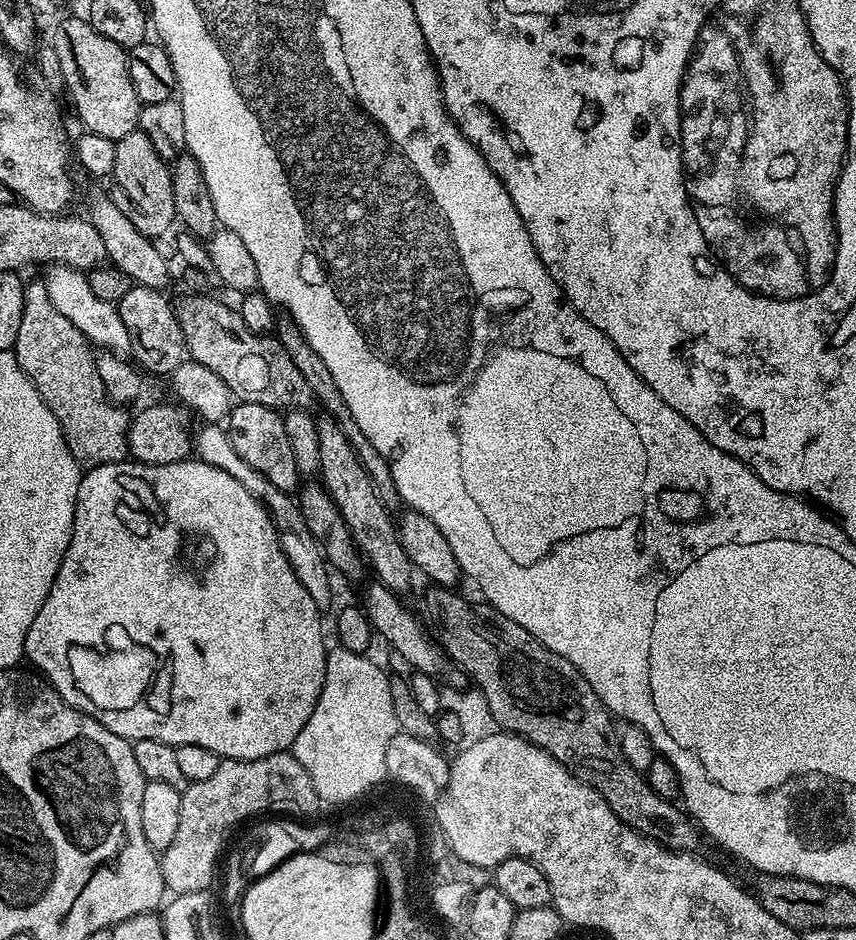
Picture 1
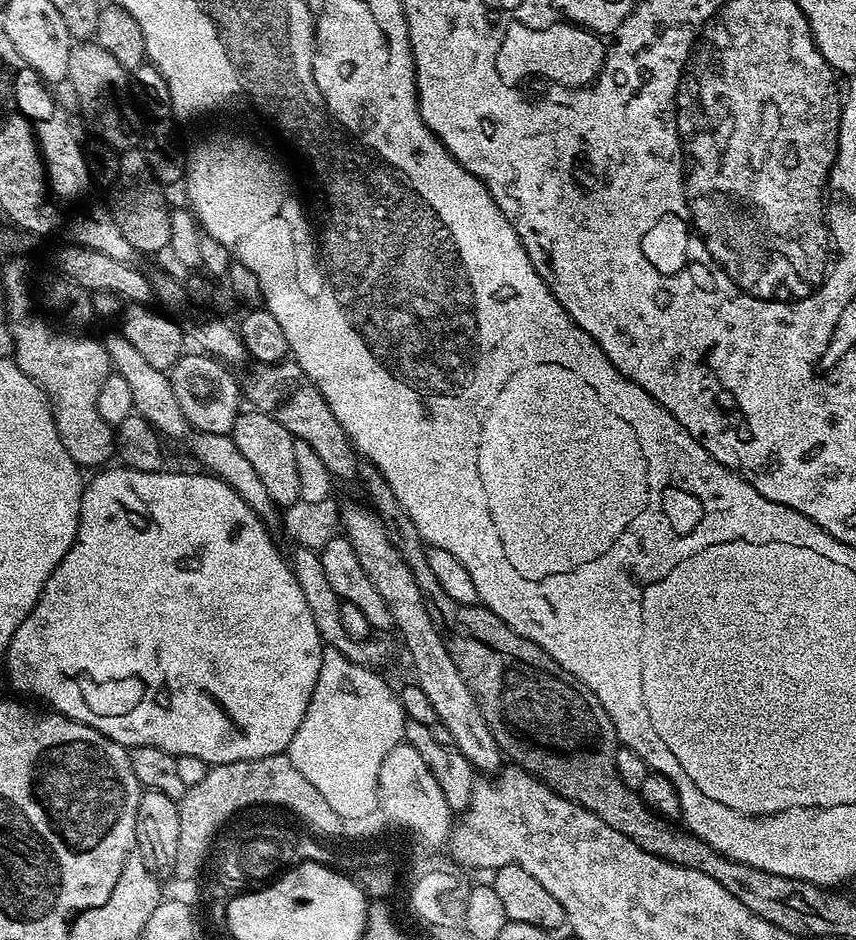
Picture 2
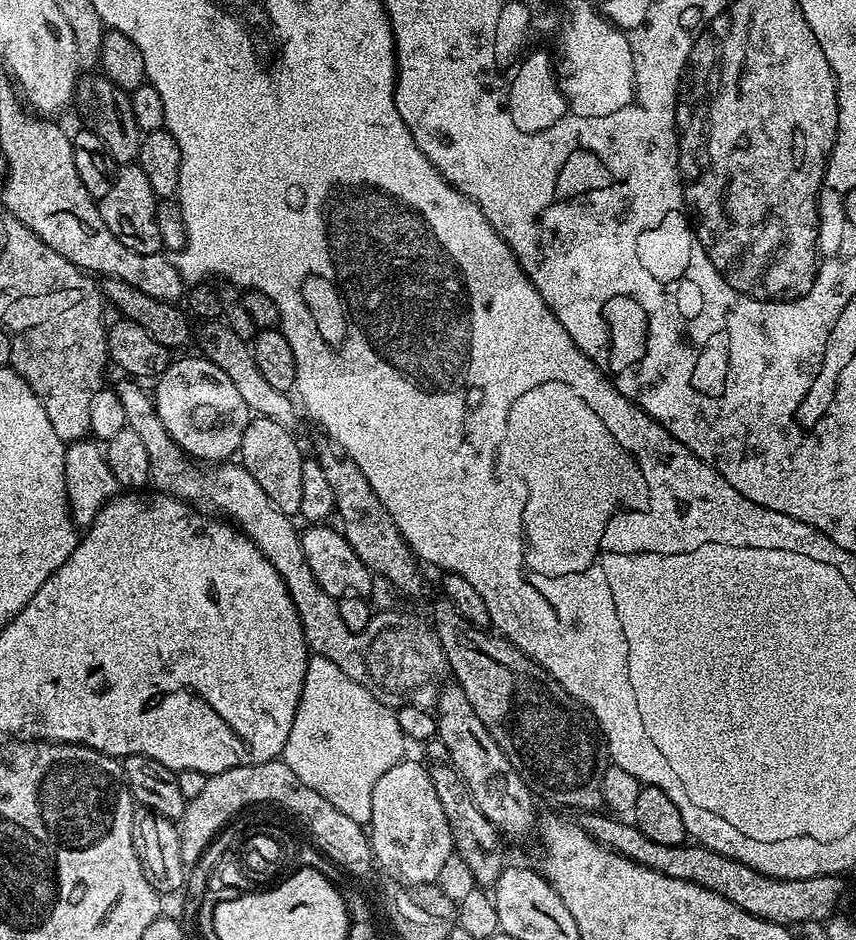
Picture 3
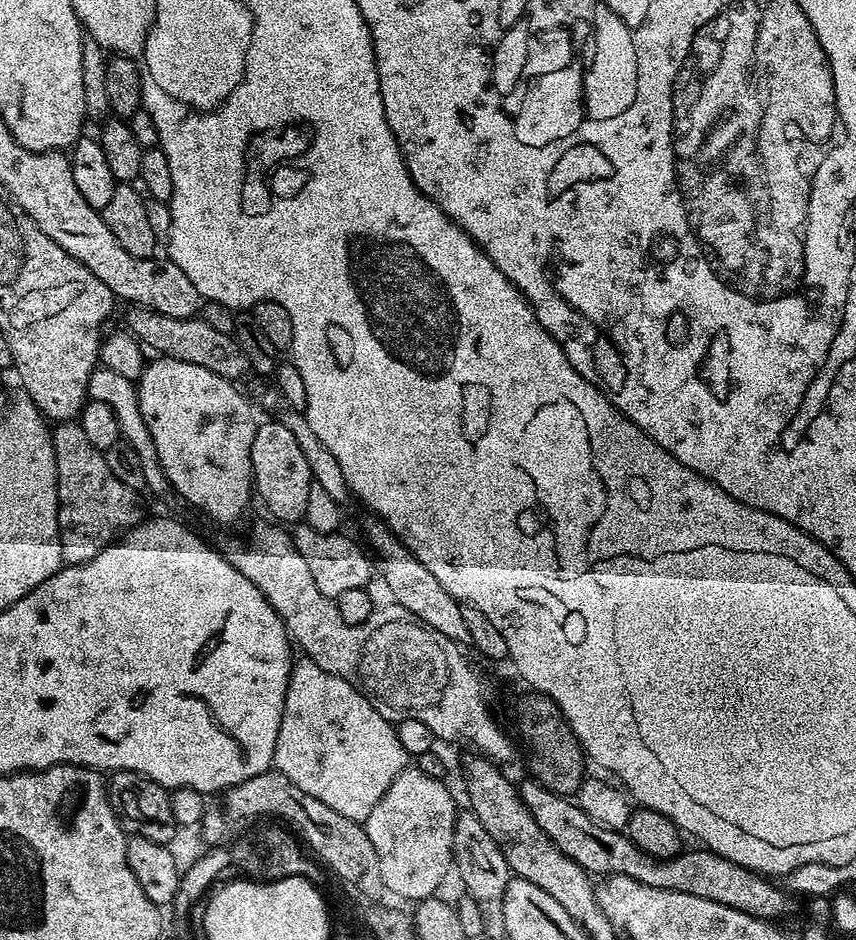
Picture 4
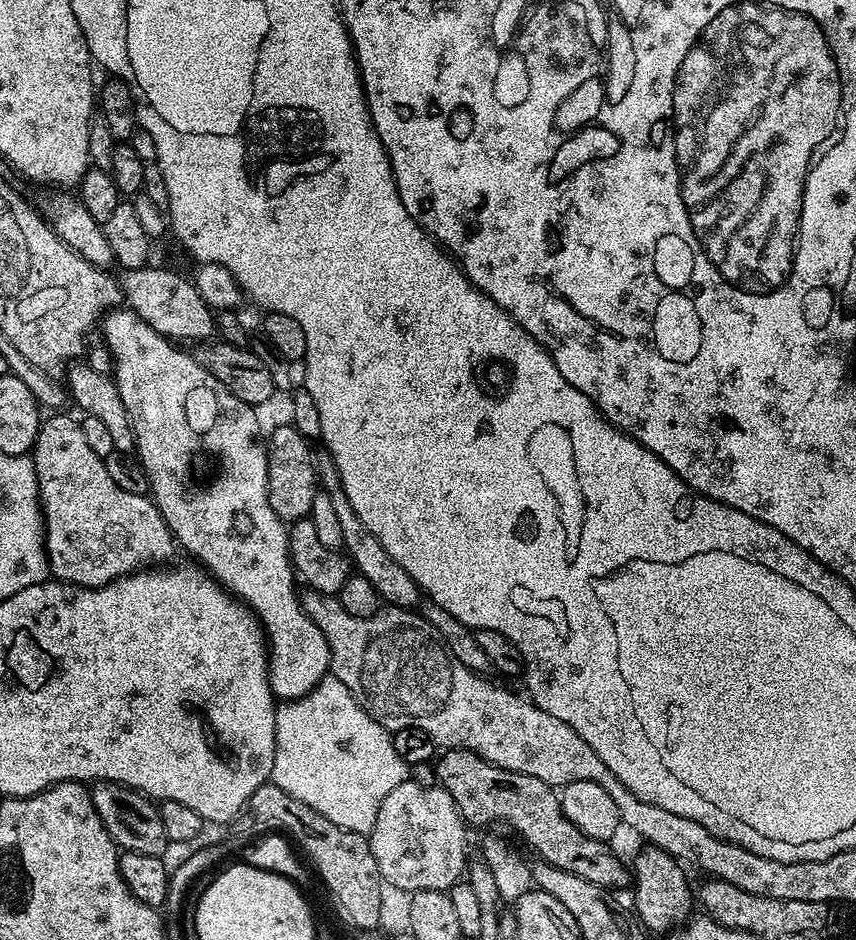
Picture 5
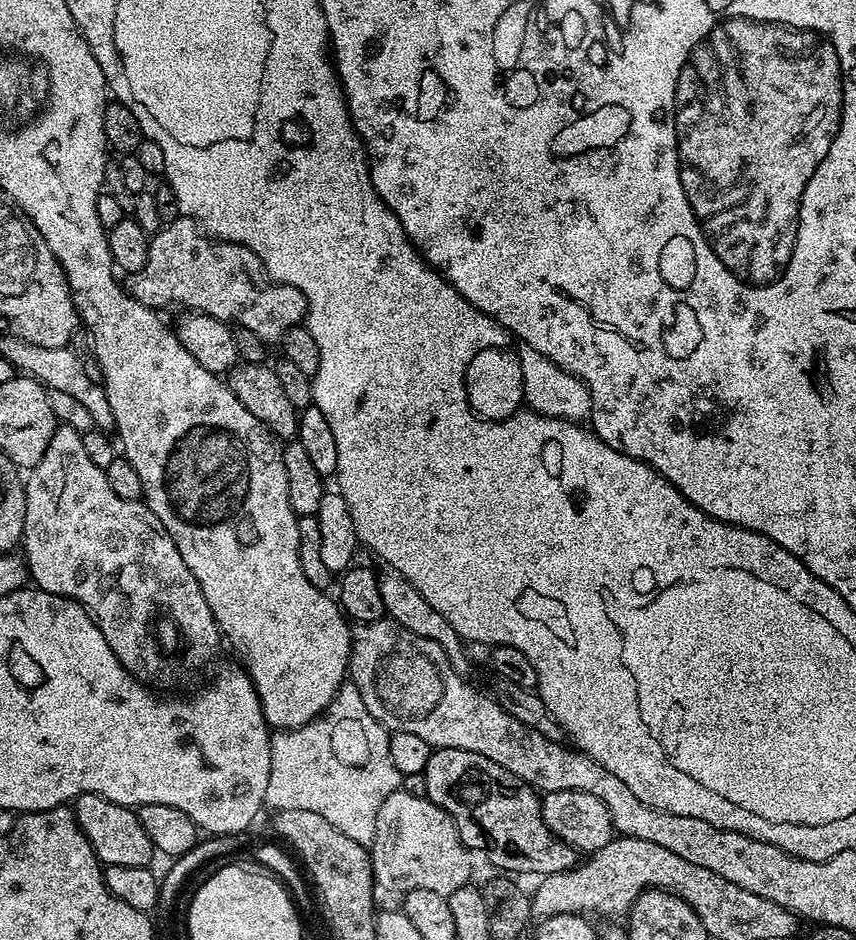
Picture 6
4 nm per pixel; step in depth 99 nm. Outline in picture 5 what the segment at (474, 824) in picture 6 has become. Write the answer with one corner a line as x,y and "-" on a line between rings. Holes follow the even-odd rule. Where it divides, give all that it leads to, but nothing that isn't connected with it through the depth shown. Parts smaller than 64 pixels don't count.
449,748
443,755
435,761
439,787
445,788
450,798
454,798
460,816
469,825
492,824
501,820
509,824
540,855
537,857
552,868
578,874
578,878
586,878
586,882
594,882
605,890
629,887
629,865
623,864
608,849
605,841
582,834
578,826
569,822
566,814
562,814
560,797
553,785
542,782
542,778
530,778
530,774
502,770
465,748

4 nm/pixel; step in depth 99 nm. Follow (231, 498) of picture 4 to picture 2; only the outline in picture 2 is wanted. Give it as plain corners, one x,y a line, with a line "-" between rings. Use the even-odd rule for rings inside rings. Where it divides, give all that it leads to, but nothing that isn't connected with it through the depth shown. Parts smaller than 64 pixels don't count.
203,354
188,355
181,355
179,362
170,370
174,398
178,398
178,406
182,408
182,414
186,414
193,428
206,434
227,436
242,411
241,385
240,388
236,385
235,378
228,373
231,371
221,361
213,360
211,356

